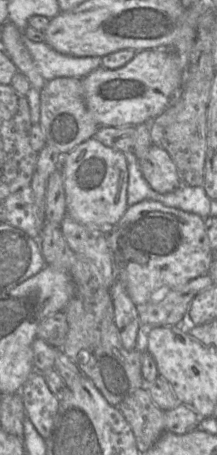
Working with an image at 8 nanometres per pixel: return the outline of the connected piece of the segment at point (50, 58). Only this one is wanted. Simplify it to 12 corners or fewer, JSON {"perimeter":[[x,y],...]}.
{"perimeter":[[45,42],[23,43],[45,81],[84,78],[102,57],[61,54]]}

